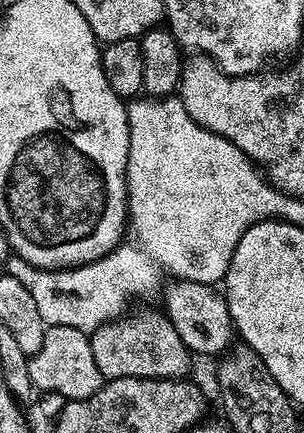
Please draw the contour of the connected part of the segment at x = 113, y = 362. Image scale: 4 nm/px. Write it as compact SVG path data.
M160 309L137 310L114 318L89 335L91 353L99 364L102 379L115 378L180 378L189 370L191 352L179 340L175 328Z

